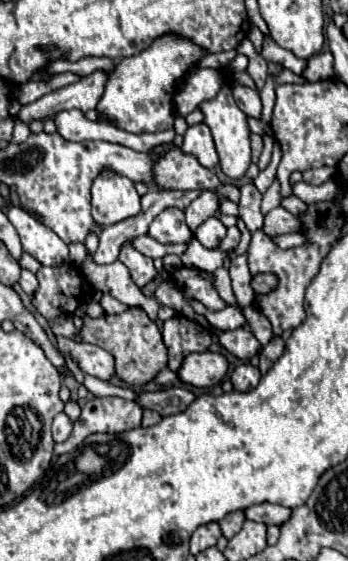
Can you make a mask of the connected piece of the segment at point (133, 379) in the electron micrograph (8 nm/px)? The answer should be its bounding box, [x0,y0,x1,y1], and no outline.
[75,305,167,387]

